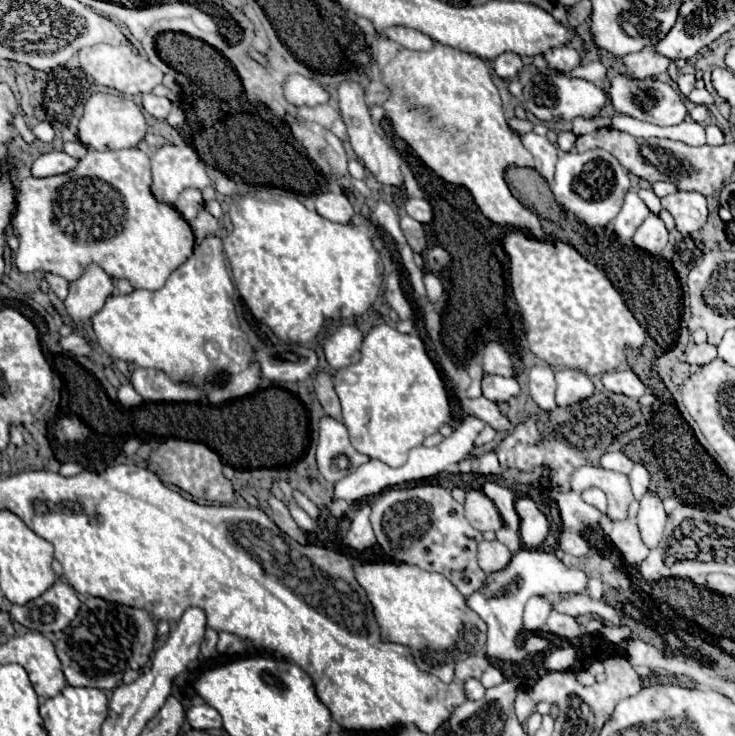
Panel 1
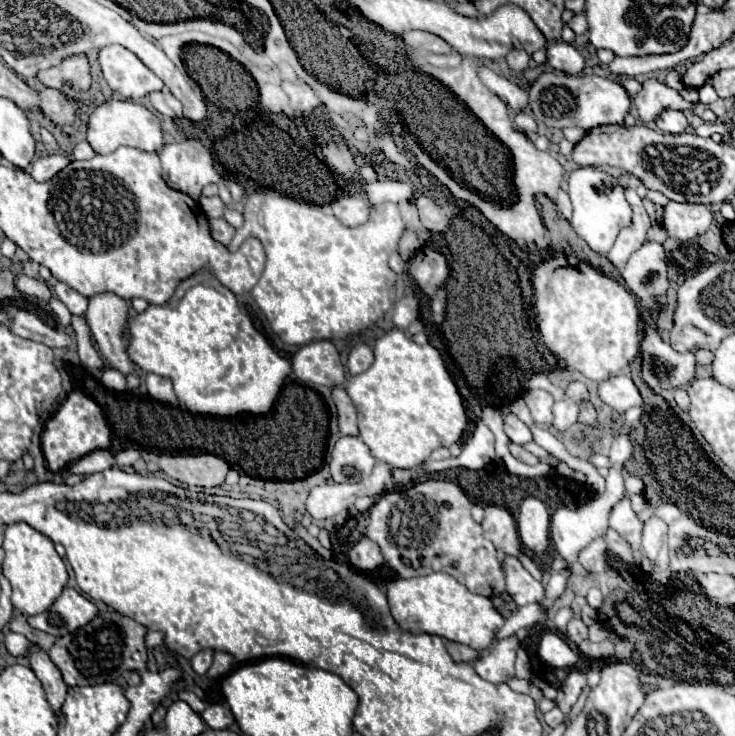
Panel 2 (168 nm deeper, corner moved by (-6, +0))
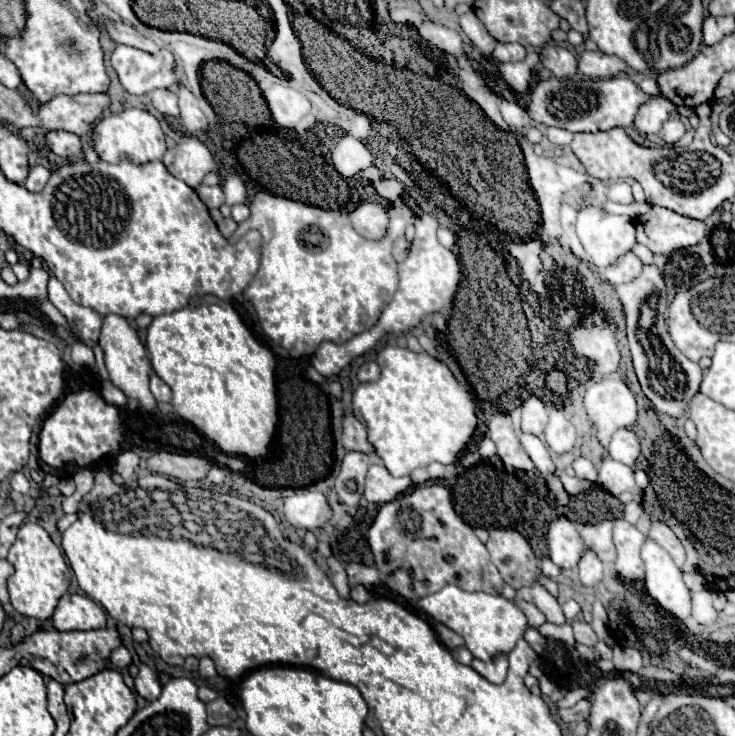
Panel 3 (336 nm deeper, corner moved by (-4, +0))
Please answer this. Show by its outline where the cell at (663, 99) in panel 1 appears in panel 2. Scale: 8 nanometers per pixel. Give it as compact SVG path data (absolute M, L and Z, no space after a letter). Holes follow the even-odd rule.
M665 108L661 114L657 114L655 124L661 132L669 132L669 134L681 134L687 128L687 118L681 110L673 110L673 108Z

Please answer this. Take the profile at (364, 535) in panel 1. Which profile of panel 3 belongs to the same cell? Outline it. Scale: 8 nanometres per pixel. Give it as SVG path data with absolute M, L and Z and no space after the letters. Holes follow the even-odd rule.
M351 562L345 566L347 570L347 576L349 576L349 586L365 586L365 588L371 588L379 582L379 572L375 566L365 566L365 564L357 564L357 562Z

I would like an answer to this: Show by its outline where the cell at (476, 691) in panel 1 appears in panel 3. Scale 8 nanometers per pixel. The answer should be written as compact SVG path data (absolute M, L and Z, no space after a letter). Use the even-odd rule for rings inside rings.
M495 656L489 662L481 662L481 660L473 660L471 668L477 670L483 678L487 678L493 684L501 684L507 678L507 670L509 670L509 662L507 656Z

